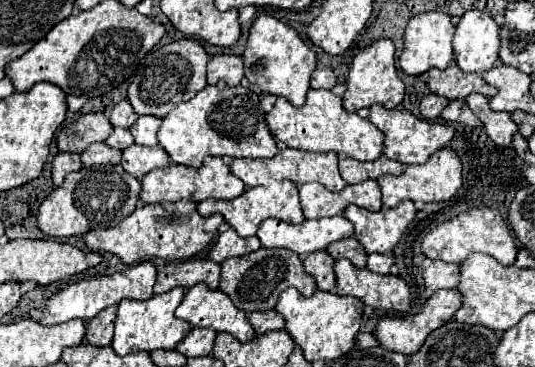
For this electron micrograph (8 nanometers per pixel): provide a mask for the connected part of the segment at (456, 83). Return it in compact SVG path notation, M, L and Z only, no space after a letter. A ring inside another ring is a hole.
M456 63L446 69L430 69L426 83L432 93L448 99L464 99L474 91L490 99L498 93L498 89L488 85L478 73L464 73Z

